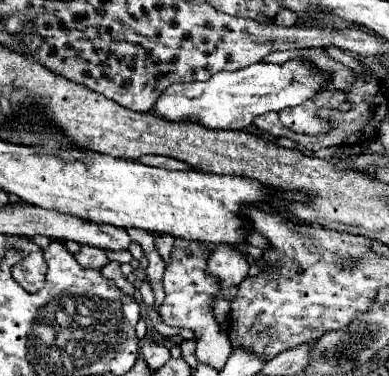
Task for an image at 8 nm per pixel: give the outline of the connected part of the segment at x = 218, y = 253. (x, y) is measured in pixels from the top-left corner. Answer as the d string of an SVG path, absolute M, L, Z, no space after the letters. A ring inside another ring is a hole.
M218 244L208 258L206 270L210 270L210 274L214 276L218 274L220 278L222 290L218 292L218 296L224 300L232 300L236 296L238 284L248 276L250 264L246 260L246 252L238 246Z

